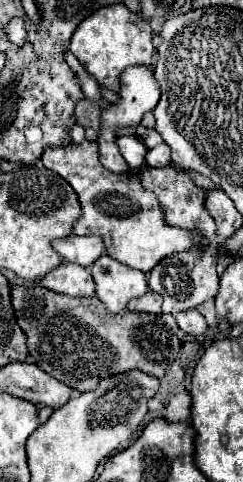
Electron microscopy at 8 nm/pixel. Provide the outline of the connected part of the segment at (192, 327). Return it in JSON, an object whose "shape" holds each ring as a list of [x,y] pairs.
{"shape":[[[191,309],[191,311],[183,311],[183,313],[177,313],[177,325],[189,333],[189,335],[203,335],[207,331],[207,323],[203,319],[203,315],[197,311],[197,309]]]}

